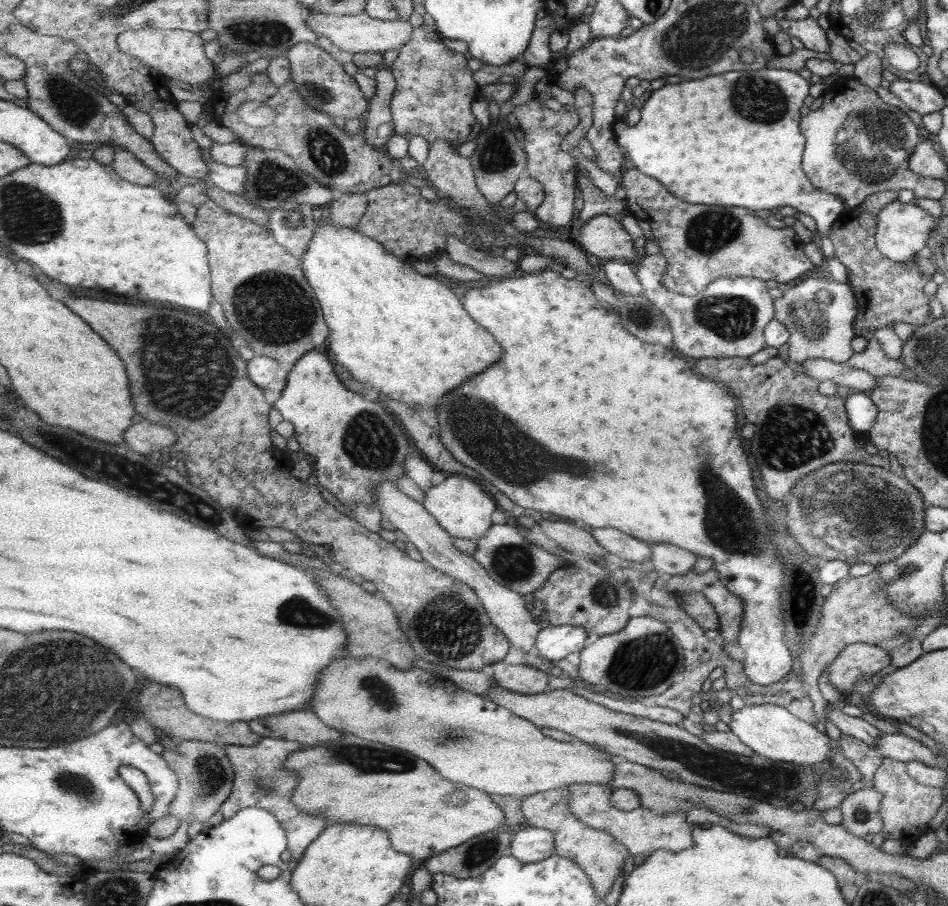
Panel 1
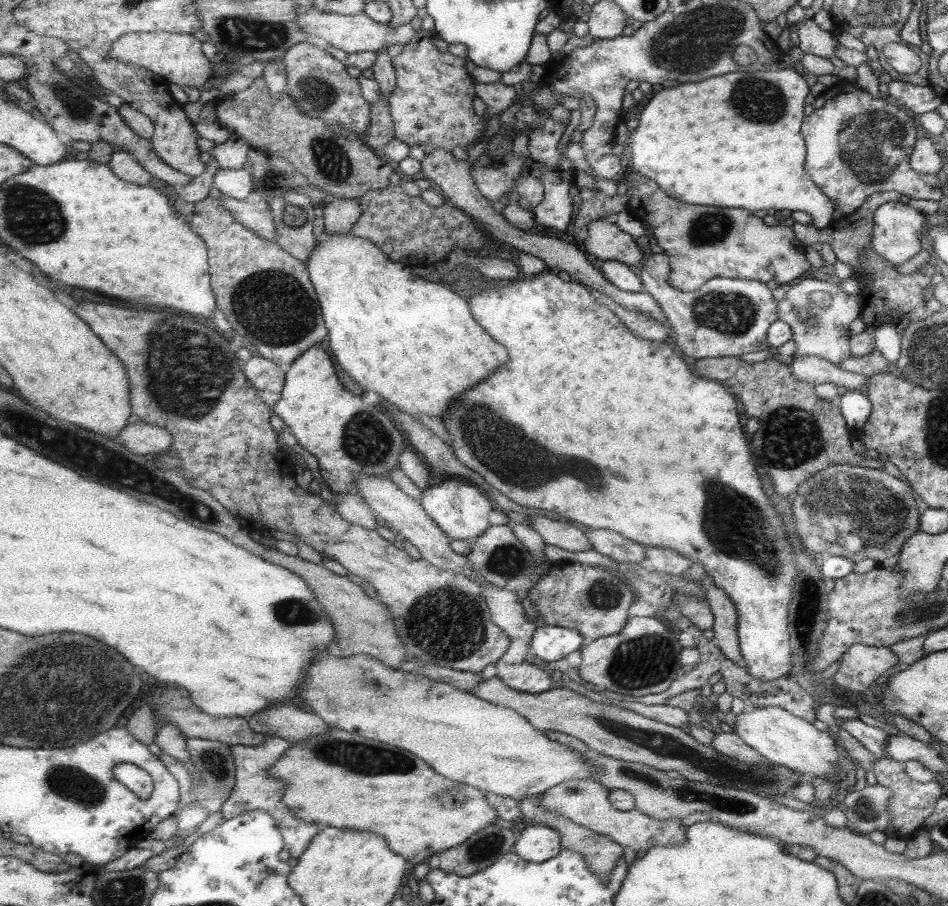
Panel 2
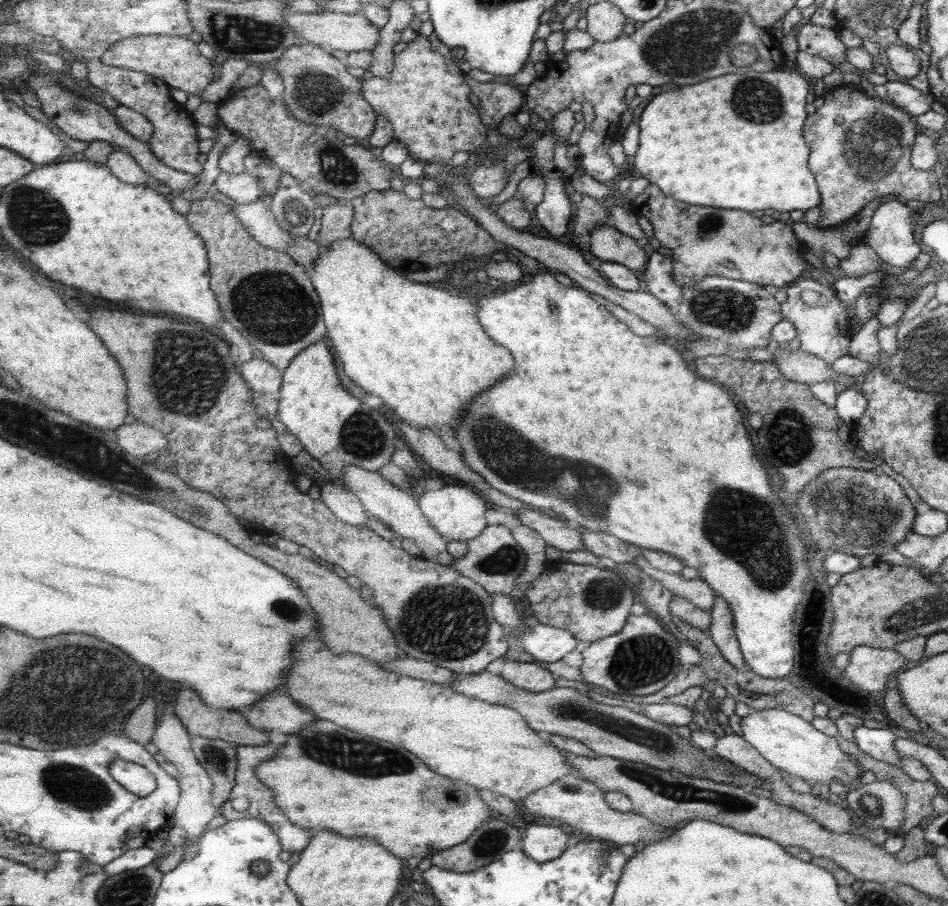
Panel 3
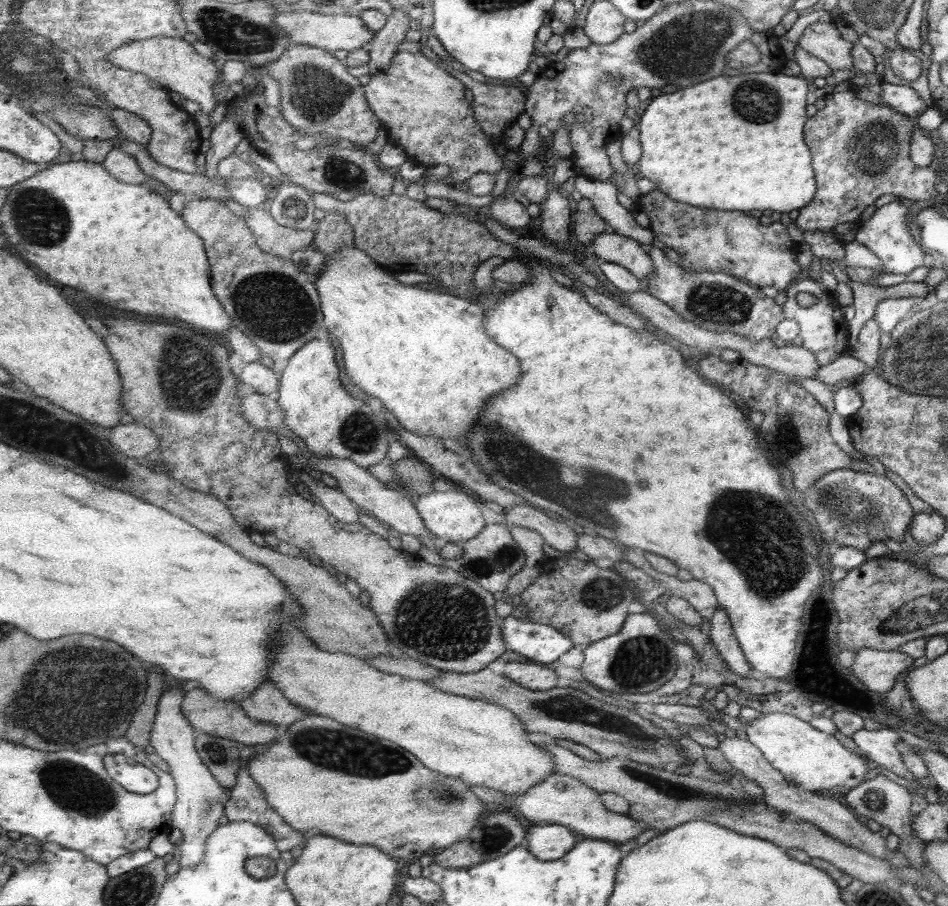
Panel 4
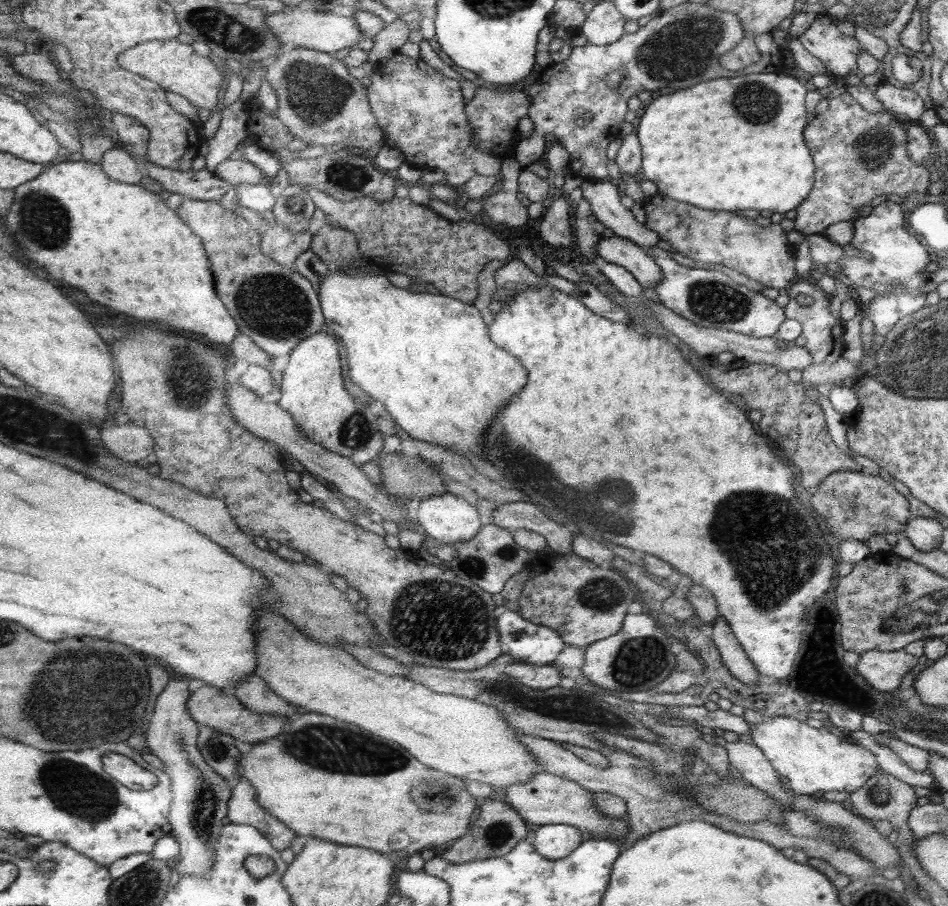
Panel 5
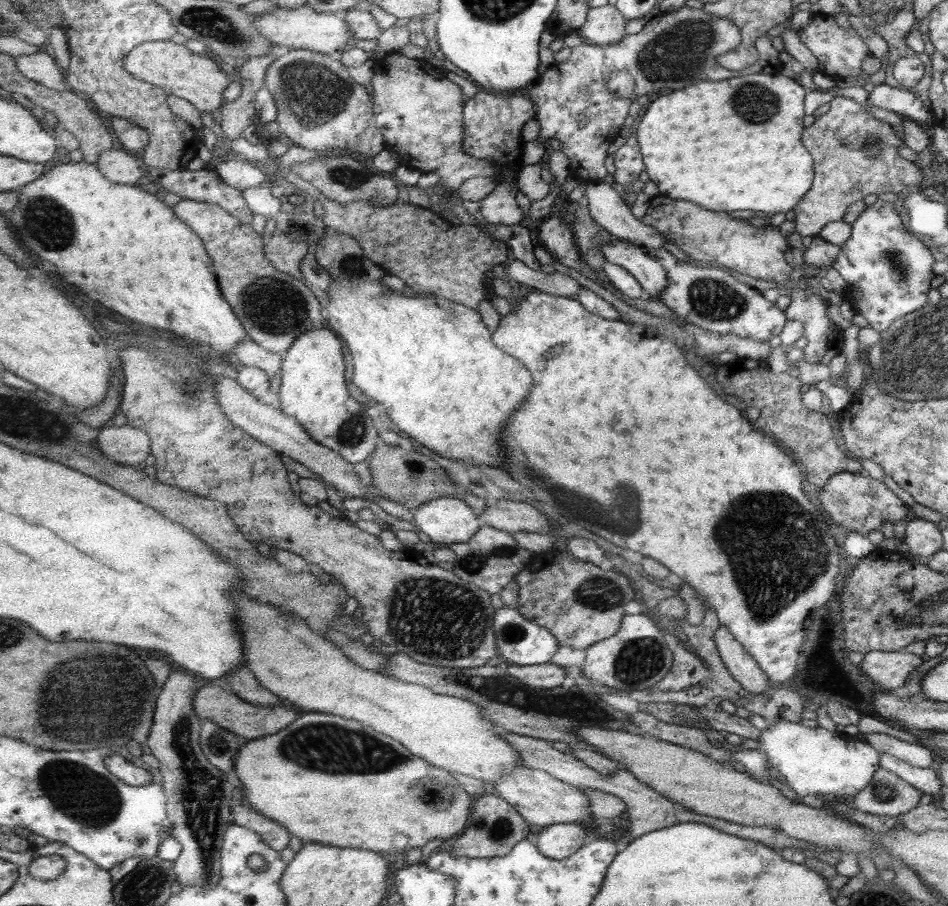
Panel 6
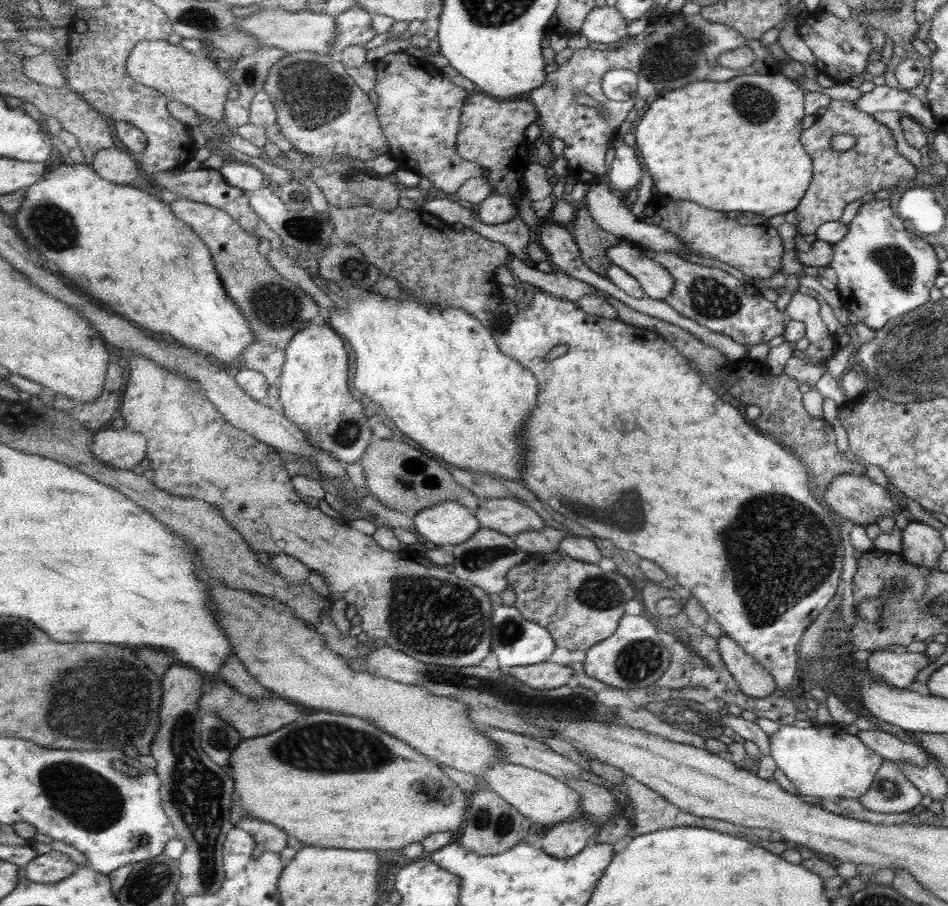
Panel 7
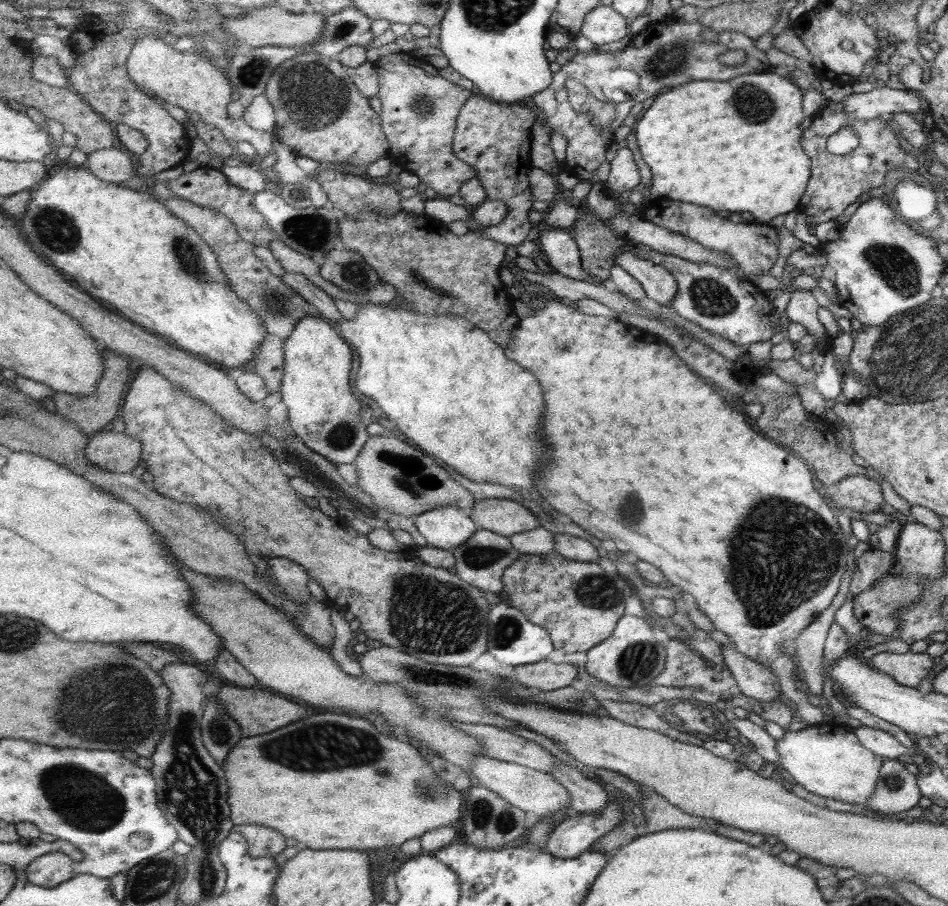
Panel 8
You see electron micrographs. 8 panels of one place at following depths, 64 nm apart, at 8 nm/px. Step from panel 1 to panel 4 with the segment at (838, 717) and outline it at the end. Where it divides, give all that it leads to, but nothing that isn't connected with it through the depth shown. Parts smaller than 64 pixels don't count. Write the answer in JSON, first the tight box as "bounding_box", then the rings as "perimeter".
{"bounding_box":[850,727,926,781],"perimeter":[[[881,727],[880,729],[869,731],[858,730],[850,736],[861,753],[865,754],[875,764],[901,776],[904,780],[925,781],[926,779],[915,779],[914,776],[904,767],[899,756],[896,742],[899,740],[894,728]]]}

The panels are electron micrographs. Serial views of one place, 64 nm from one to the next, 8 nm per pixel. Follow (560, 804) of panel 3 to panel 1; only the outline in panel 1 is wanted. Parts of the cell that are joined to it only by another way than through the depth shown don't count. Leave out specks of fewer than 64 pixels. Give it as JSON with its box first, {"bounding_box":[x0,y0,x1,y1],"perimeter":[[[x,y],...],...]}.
{"bounding_box":[568,783,695,856],"perimeter":[[[573,783],[568,785],[568,788],[570,788],[571,810],[575,813],[575,817],[579,817],[579,820],[590,828],[611,833],[617,841],[623,842],[634,856],[637,854],[649,856],[659,850],[679,852],[695,848],[695,825],[687,822],[687,813],[663,815],[643,807],[625,812],[611,805],[613,787],[610,784]]]}

